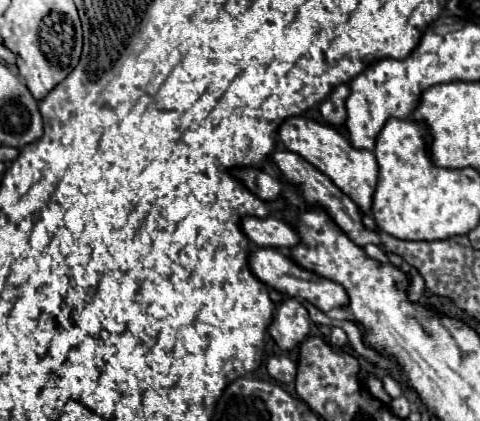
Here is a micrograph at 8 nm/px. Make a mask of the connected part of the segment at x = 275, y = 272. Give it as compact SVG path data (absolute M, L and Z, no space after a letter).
M256 248L250 256L250 268L252 268L254 276L258 280L262 280L264 284L276 288L278 292L282 292L286 296L300 296L300 298L308 300L310 304L314 304L322 312L328 312L332 308L342 308L348 304L348 294L346 294L342 284L328 280L328 278L322 278L322 276L302 268L288 254L276 250L276 248Z

